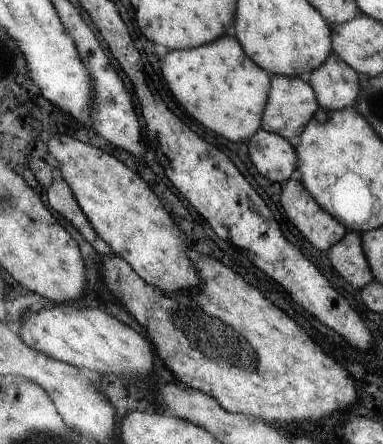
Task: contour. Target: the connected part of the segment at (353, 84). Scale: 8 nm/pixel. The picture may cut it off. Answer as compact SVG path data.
M333 51L322 66L308 74L306 81L315 90L319 107L328 110L356 107L362 77Z

